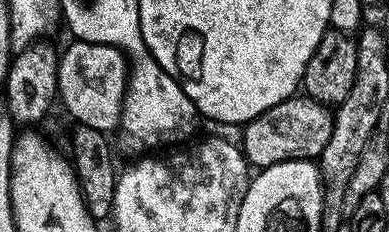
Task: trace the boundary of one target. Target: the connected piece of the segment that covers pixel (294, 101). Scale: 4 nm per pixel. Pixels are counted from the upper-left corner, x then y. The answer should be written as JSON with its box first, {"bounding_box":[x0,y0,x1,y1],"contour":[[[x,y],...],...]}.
{"bounding_box":[240,95,335,167],"contour":[[[295,95],[276,103],[264,115],[241,126],[240,148],[243,157],[254,167],[274,165],[278,161],[309,161],[328,147],[334,131],[335,114],[329,104],[322,104],[307,95]]]}

